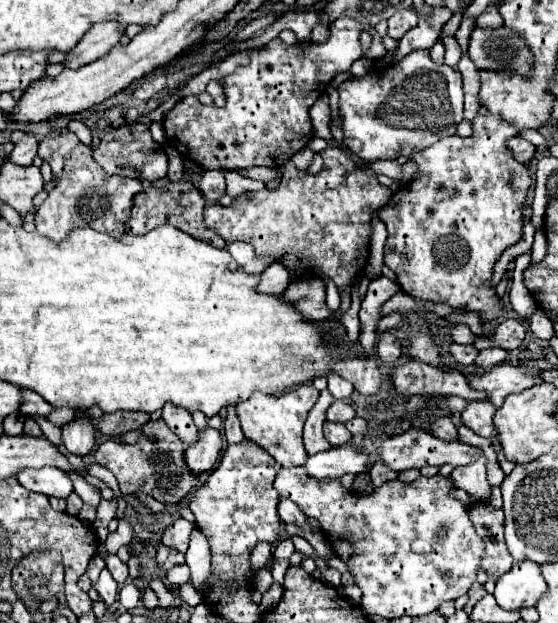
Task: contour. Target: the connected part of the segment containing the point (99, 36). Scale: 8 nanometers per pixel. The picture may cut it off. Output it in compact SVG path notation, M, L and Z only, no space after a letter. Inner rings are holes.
M118 20L112 22L98 22L94 24L84 38L76 44L74 50L70 50L64 64L72 70L78 70L92 60L98 60L100 56L106 56L114 46L118 46L120 38L124 34L124 26Z

